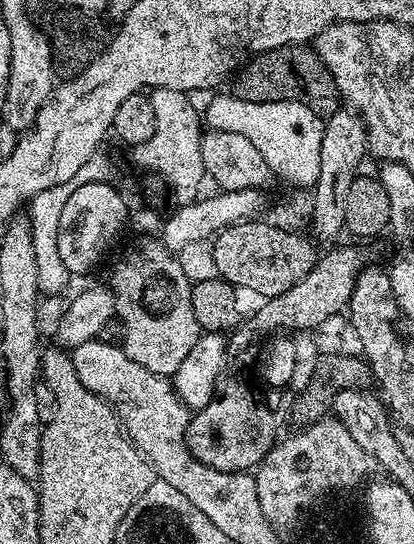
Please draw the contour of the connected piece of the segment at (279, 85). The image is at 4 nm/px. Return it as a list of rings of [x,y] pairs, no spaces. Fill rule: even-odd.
[[[307,45],[278,47],[263,51],[260,55],[252,55],[239,68],[233,82],[234,95],[245,101],[268,103],[295,99],[309,105],[309,109],[313,109],[313,113],[317,113],[324,121],[341,110],[341,96],[333,81],[333,73],[325,69],[321,57]]]

